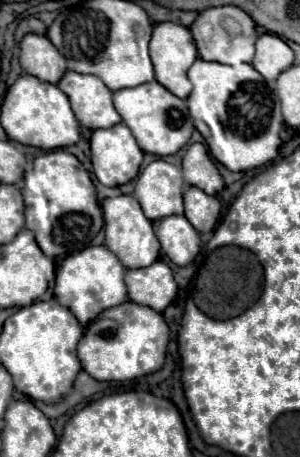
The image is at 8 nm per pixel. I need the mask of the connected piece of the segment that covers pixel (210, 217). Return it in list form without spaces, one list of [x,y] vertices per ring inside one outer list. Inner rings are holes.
[[[186,186],[184,200],[184,216],[198,232],[210,232],[216,228],[220,220],[220,202],[214,196],[204,194],[200,188]]]

